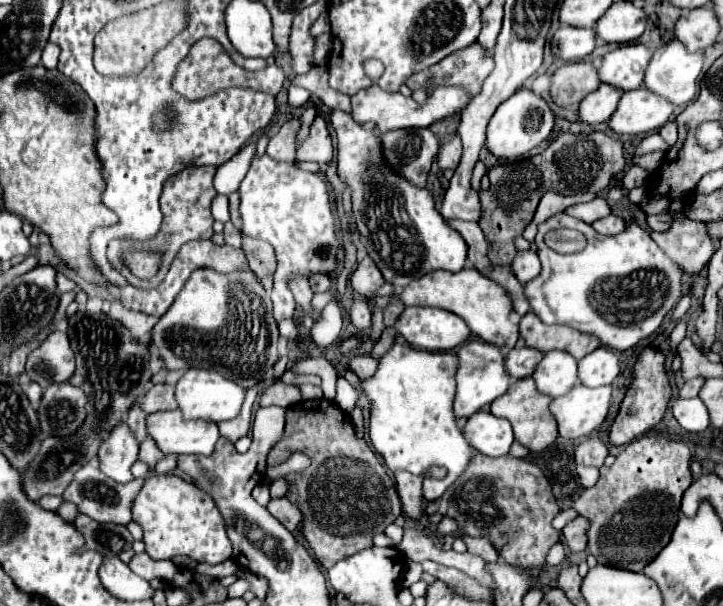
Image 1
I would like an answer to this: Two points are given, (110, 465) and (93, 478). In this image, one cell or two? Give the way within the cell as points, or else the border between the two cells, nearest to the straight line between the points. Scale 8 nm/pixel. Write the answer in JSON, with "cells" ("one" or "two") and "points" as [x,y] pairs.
{"cells":"two","points":[[96,458],[99,460],[99,469],[106,476],[109,476],[112,480],[115,480],[118,484],[127,484],[128,482],[131,482],[134,479]]}

